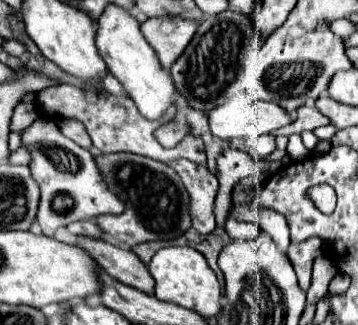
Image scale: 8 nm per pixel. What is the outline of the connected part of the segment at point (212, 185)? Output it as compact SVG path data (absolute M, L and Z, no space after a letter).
M187 159L169 163L169 167L177 171L177 175L183 179L183 185L189 193L189 215L193 227L203 235L211 233L215 229L213 205L217 197L217 177L211 175L207 167L195 165Z

